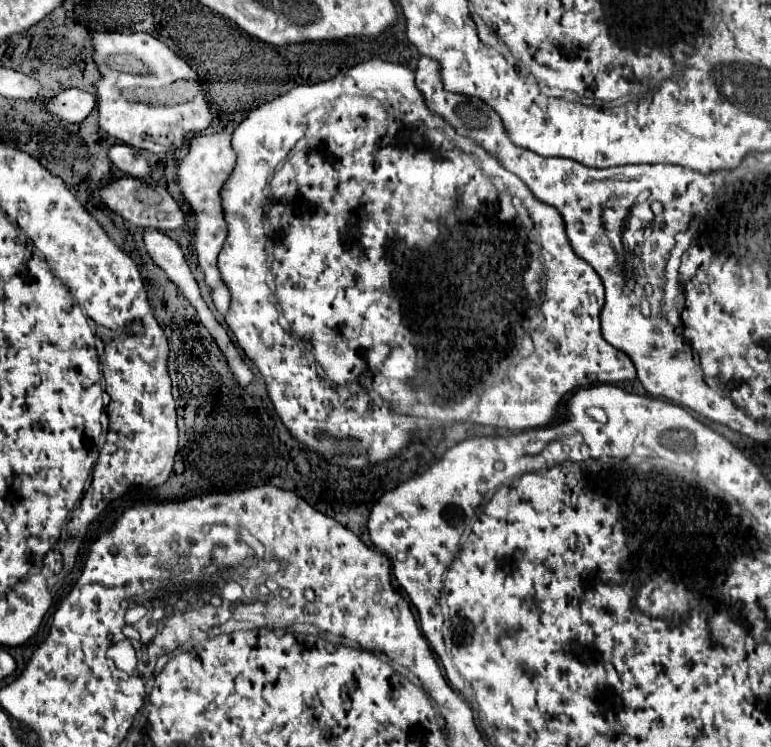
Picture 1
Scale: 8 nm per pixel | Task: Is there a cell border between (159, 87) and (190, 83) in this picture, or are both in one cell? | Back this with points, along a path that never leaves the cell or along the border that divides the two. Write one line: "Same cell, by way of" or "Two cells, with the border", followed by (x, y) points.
Same cell, by way of (190, 84)

